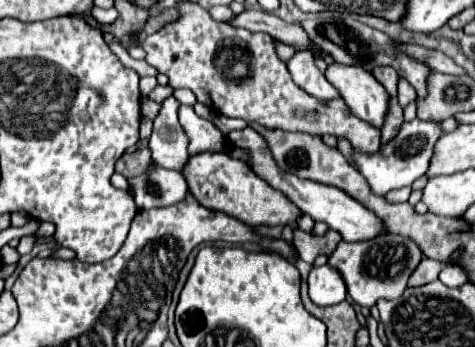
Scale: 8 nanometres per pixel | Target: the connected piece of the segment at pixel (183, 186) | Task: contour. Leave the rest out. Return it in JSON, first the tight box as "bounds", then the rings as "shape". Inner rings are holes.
{"bounds":[129,163,187,209],"shape":[[[153,163],[141,177],[129,179],[139,209],[153,209],[179,203],[187,193],[187,181],[181,173],[169,171]]]}

